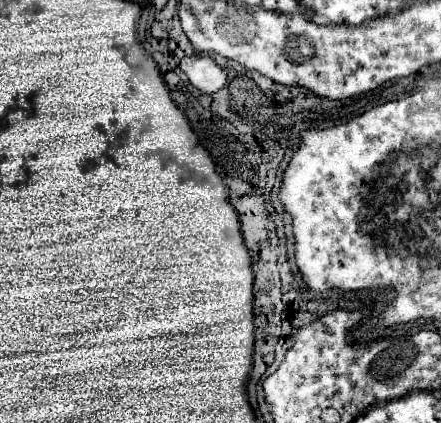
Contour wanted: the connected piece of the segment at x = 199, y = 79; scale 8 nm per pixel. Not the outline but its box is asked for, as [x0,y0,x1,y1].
[181,56,225,94]

